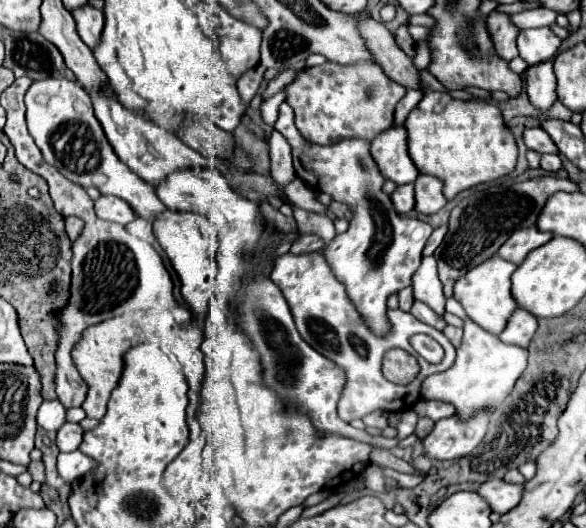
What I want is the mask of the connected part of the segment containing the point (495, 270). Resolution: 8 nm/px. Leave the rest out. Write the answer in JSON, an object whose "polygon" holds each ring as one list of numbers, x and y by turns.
{"polygon":[[494,254,490,260,482,262,480,266,472,268,464,278,460,278,454,286,454,298,464,306,468,318,472,318,476,324,480,324,484,330,492,334,500,334,508,318,514,314,518,308,516,300,512,298,512,274,516,272,516,264,510,264,508,260,502,260,498,254]]}

